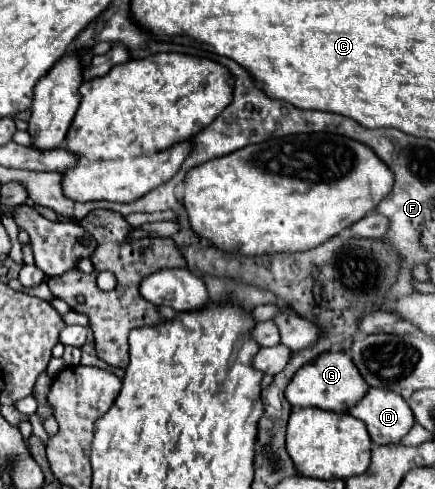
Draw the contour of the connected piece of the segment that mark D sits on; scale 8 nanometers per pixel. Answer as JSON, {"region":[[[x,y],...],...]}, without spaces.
{"region":[[[370,388],[368,394],[350,408],[350,414],[362,420],[374,444],[394,444],[402,440],[414,424],[408,402],[392,392]]]}

